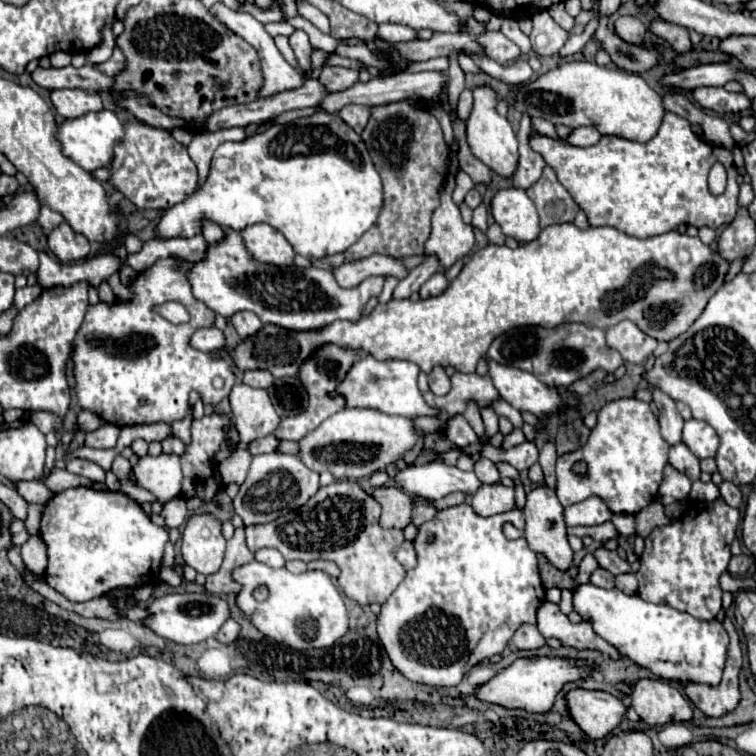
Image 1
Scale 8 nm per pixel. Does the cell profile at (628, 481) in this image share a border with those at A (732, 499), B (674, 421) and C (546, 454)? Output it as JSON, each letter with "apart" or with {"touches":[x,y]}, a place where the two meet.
{"A":"apart","B":{"touches":[659,425]},"C":{"touches":[555,472]}}

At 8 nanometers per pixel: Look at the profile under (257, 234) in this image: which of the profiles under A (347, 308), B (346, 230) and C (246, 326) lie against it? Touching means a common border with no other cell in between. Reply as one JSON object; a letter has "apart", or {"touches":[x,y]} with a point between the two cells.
{"A":{"touches":[257,259]},"B":{"touches":[277,231]},"C":"apart"}

